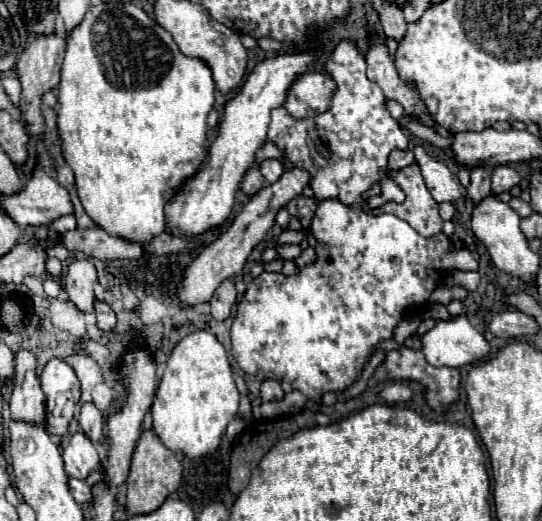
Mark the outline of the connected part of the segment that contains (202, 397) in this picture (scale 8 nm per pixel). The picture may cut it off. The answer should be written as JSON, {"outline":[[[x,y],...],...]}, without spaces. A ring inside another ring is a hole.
{"outline":[[[195,331],[175,345],[165,365],[151,405],[153,431],[167,449],[197,459],[219,447],[221,435],[239,411],[239,391],[235,387],[227,351],[213,333]]]}

